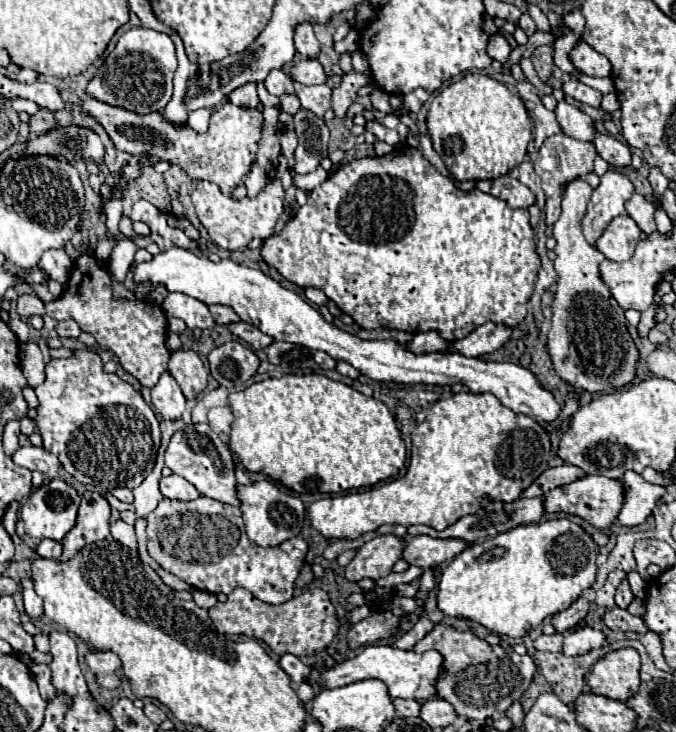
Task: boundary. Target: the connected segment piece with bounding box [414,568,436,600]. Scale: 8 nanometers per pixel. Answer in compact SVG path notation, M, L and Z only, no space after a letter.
M427 568L423 571L420 588L414 597L415 600L423 599L425 595L435 587L434 570L434 568Z

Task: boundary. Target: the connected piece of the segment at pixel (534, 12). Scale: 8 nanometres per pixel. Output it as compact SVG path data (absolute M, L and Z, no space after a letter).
M528 4L528 10L530 10L530 16L532 16L532 20L536 22L536 28L538 28L540 32L554 32L554 28L550 28L550 24L548 24L548 18L546 18L536 6L530 6L530 4Z

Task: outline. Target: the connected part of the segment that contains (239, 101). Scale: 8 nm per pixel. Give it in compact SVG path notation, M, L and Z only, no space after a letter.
M248 82L236 90L232 90L228 94L228 100L236 106L246 106L246 108L256 108L258 106L258 92L256 92L256 84Z

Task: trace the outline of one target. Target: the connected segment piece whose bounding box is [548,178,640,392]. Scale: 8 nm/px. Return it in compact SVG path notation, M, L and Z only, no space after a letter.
M580 178L570 180L562 190L562 214L556 220L552 232L556 238L556 260L554 270L558 274L558 288L552 302L552 326L548 332L548 354L552 358L556 374L568 382L570 386L586 392L606 392L606 390L618 390L628 386L636 378L636 362L640 360L638 348L634 340L628 334L624 310L618 306L618 302L612 298L608 286L604 284L600 276L600 262L604 260L604 254L598 252L594 246L590 246L584 240L582 234L582 218L586 214L586 204L590 200L590 184L586 184Z

